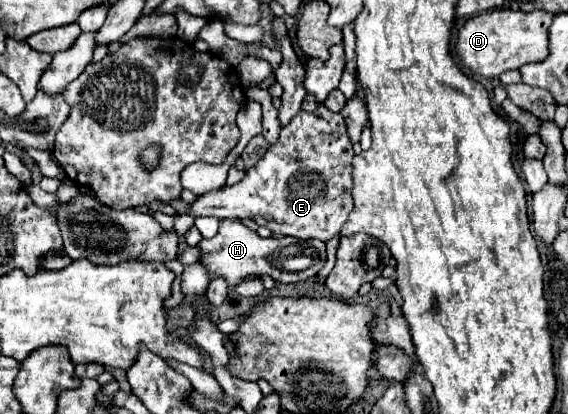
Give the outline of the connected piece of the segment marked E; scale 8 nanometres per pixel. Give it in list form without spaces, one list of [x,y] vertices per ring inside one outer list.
[[[319,104],[315,112],[299,112],[279,134],[279,140],[271,144],[271,148],[265,152],[265,156],[247,170],[245,178],[239,180],[233,186],[223,186],[219,190],[207,192],[197,196],[193,204],[189,204],[189,216],[215,216],[219,220],[225,218],[251,218],[259,226],[267,226],[273,234],[281,236],[295,236],[299,240],[331,240],[333,236],[341,234],[343,224],[347,222],[351,210],[353,210],[353,142],[347,134],[345,122],[341,114],[329,112],[325,104]]]

